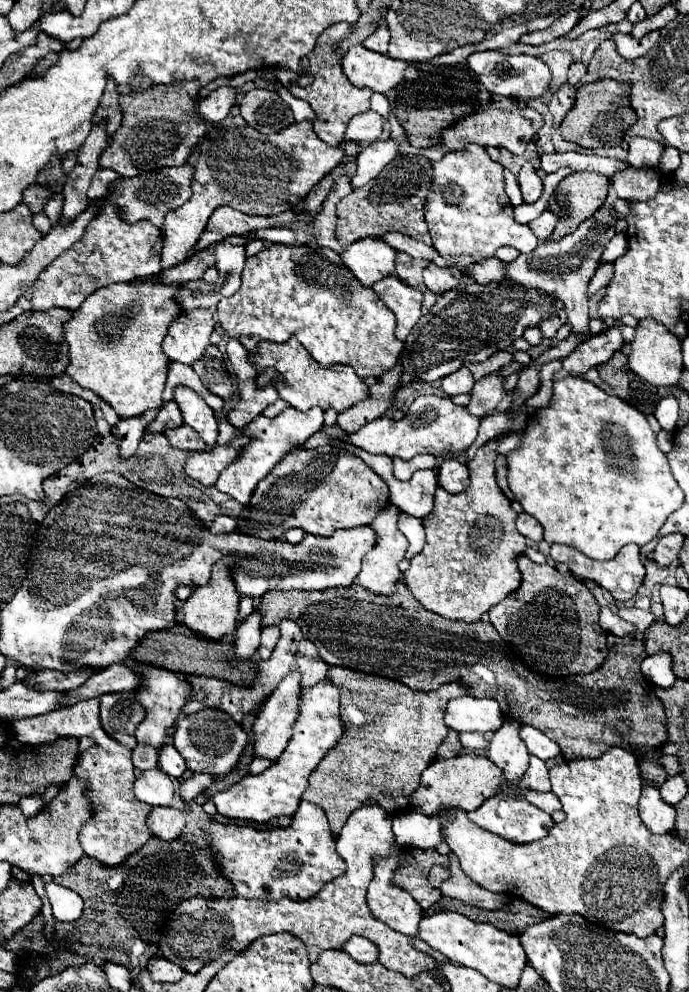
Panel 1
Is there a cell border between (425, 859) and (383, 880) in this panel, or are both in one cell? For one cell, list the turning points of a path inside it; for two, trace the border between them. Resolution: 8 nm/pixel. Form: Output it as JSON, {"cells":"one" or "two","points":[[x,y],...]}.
{"cells":"two","points":[[404,846],[406,865],[397,869],[396,875],[393,877],[393,883],[397,887],[401,887],[401,889],[406,889],[424,910]]}

